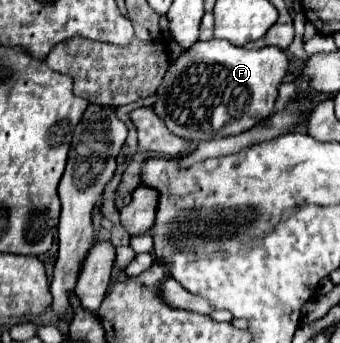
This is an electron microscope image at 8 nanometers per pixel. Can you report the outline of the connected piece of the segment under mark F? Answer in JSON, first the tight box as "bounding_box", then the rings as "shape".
{"bounding_box":[152,40,288,142],"shape":[[[208,40],[196,42],[190,50],[182,52],[162,78],[156,90],[156,102],[152,106],[154,114],[164,120],[166,128],[190,142],[218,140],[228,136],[238,136],[252,130],[258,124],[258,116],[270,116],[274,110],[274,100],[278,98],[278,84],[282,84],[288,72],[288,56],[274,46],[264,46],[258,50],[246,50],[230,44],[228,40]]]}

